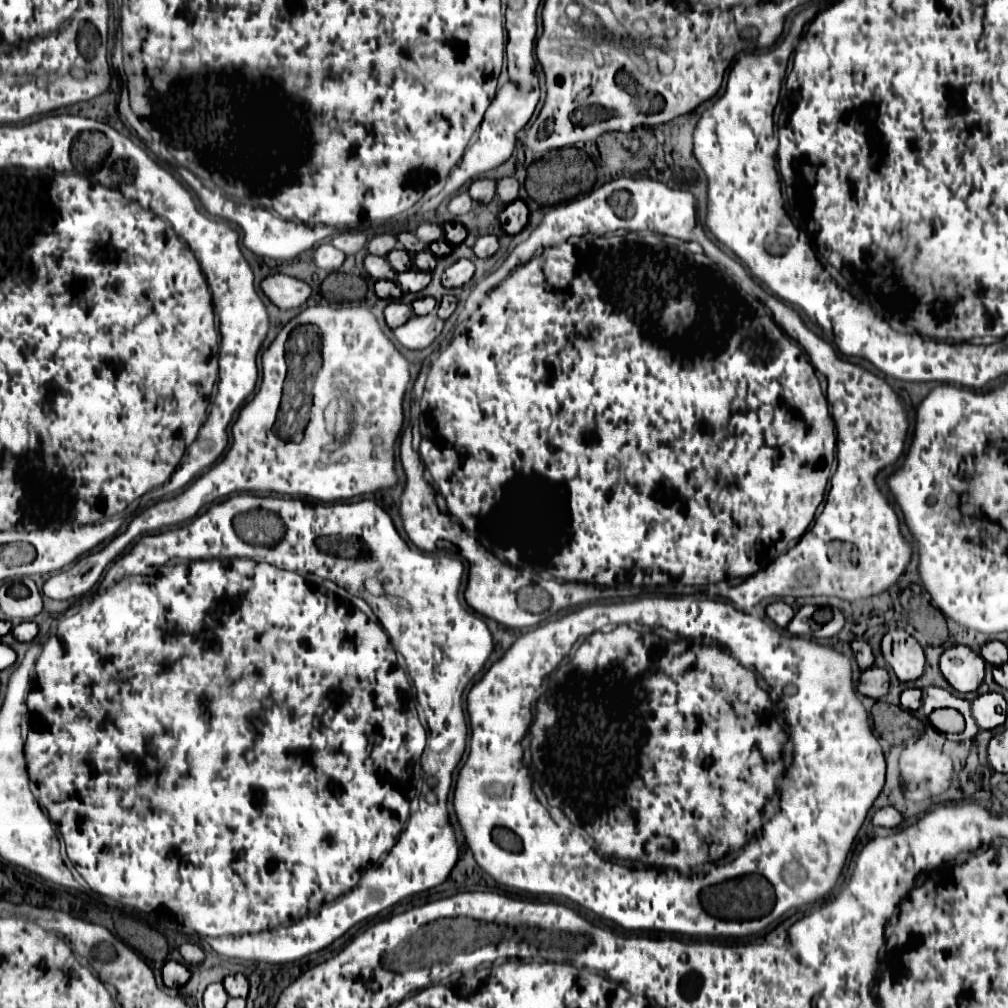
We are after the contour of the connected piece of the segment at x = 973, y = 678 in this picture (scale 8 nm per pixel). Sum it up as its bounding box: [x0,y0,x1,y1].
[940,645,984,691]

